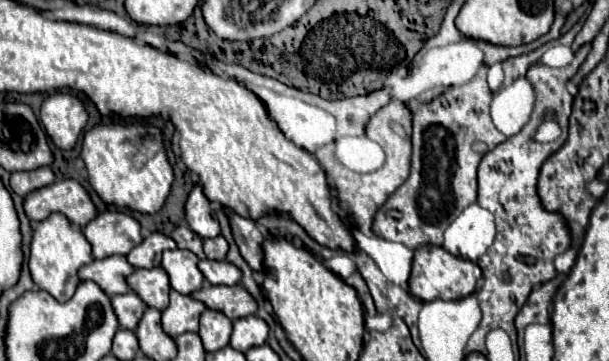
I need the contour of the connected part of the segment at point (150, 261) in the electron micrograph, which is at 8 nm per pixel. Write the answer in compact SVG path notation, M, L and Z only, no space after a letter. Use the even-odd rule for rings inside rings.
M151 233L141 245L133 247L127 253L127 261L133 267L143 267L143 269L151 269L151 267L159 267L161 265L161 255L165 249L177 249L177 243L163 235L163 233Z

